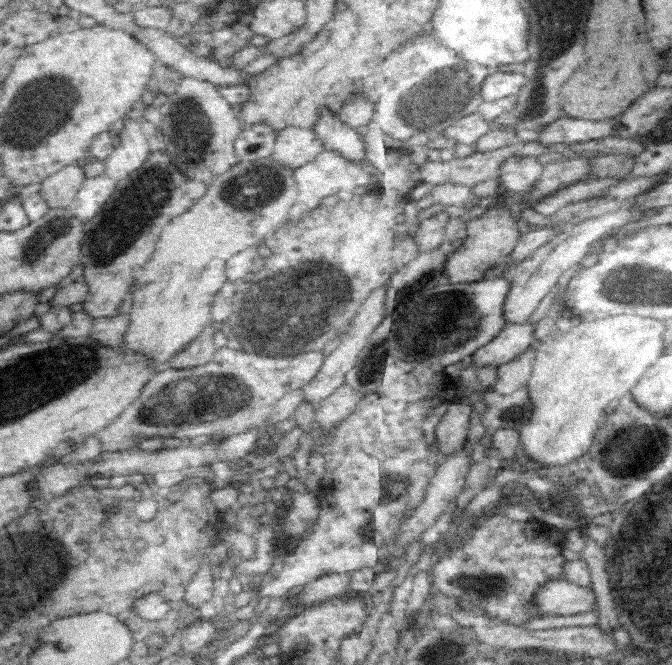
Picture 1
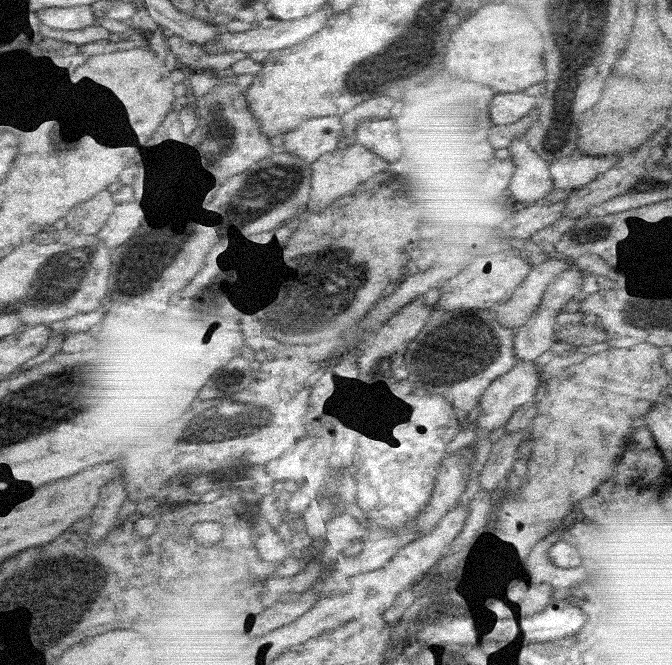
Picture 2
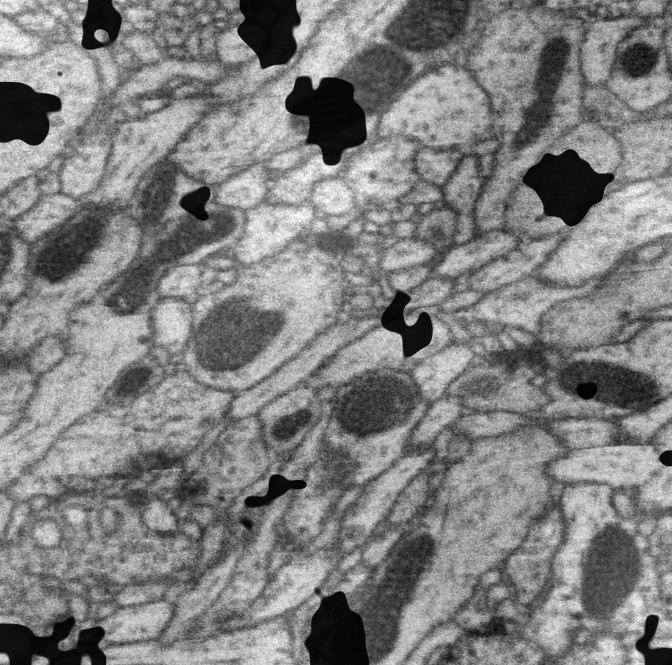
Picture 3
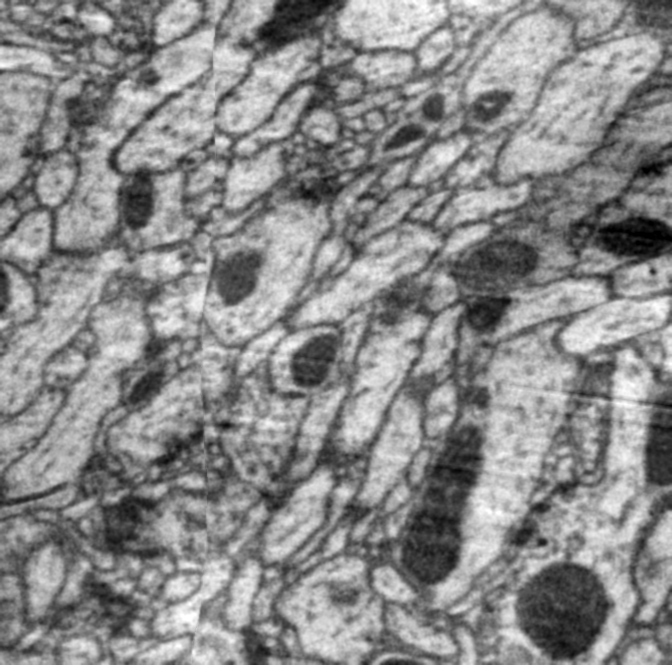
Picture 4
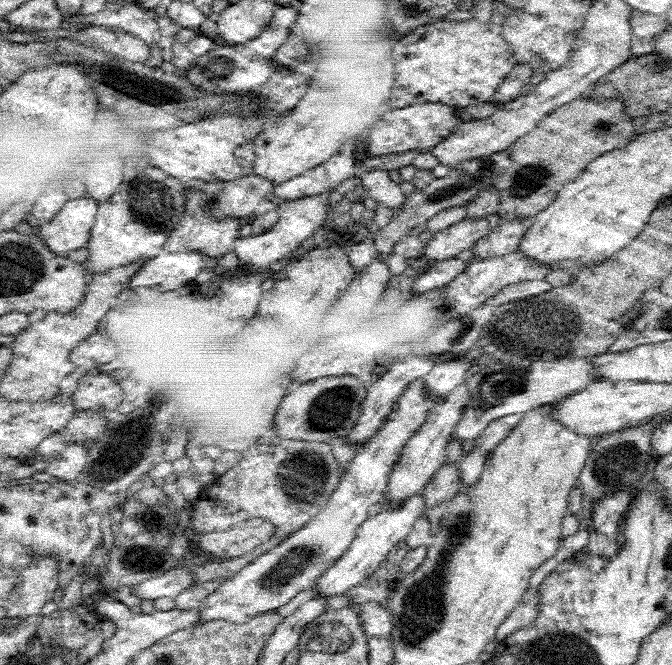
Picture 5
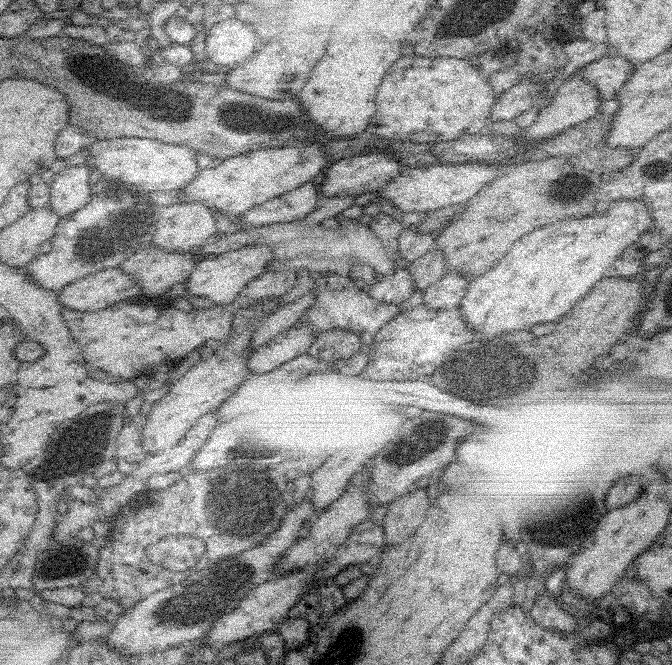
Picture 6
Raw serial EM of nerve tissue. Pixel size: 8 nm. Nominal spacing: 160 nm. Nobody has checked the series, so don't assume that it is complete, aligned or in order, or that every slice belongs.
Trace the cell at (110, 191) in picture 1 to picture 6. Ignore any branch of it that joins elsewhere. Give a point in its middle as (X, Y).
(18, 244)

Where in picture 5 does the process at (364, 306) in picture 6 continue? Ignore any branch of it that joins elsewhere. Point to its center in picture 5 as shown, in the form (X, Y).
(445, 272)

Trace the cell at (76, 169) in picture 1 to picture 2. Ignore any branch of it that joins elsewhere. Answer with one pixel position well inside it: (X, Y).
(90, 217)

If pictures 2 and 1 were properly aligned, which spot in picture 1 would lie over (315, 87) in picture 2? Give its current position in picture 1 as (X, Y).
(290, 108)

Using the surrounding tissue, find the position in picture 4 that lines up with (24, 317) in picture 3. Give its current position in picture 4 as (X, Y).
(35, 326)

